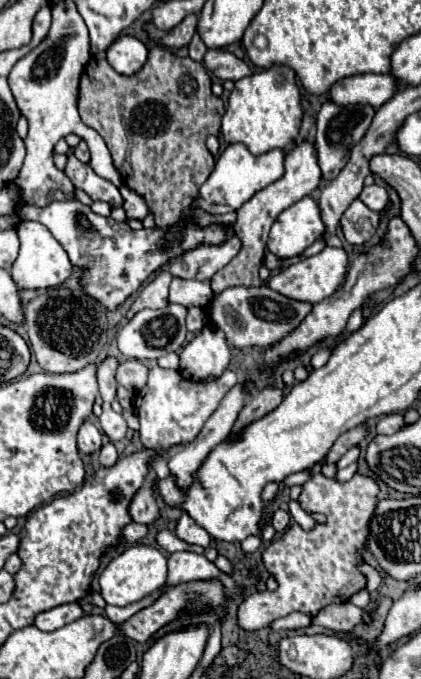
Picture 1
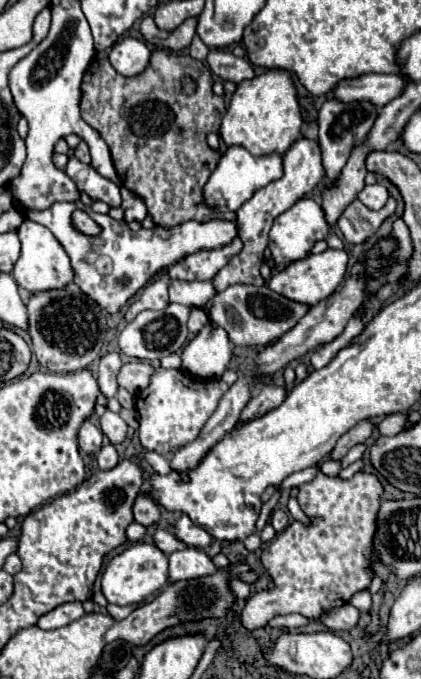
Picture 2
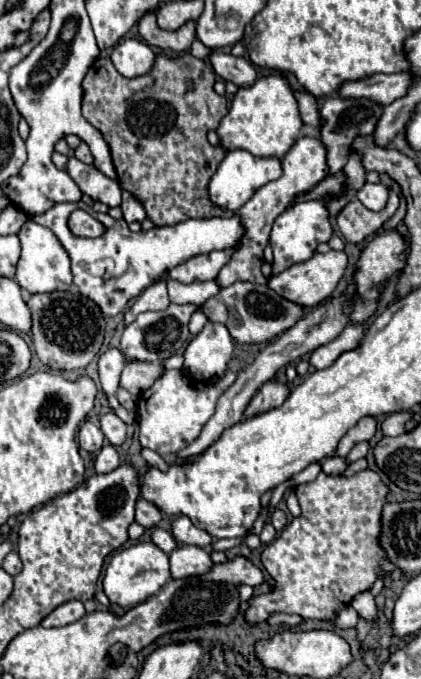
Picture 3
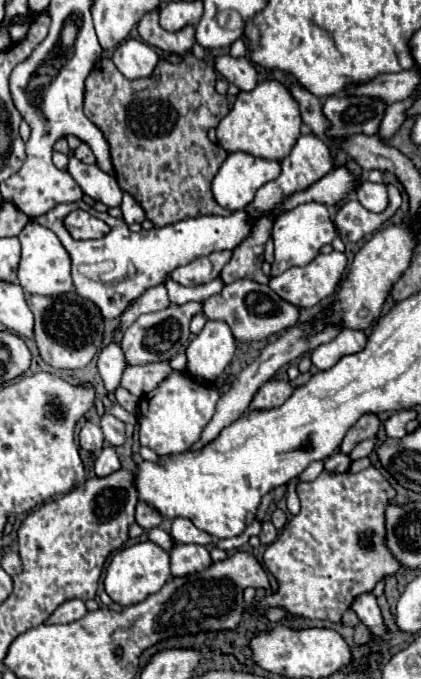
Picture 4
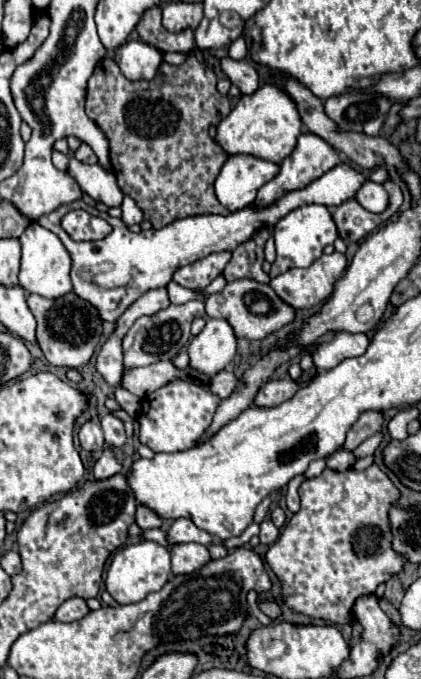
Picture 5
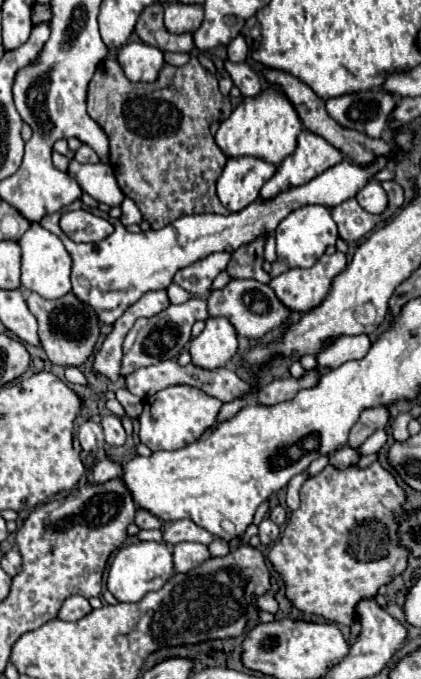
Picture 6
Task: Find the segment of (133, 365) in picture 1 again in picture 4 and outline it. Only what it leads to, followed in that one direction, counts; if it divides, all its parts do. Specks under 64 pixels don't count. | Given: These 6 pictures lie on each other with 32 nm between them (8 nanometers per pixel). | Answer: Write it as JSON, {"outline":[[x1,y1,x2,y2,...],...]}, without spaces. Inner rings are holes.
{"outline":[[168,362,132,366,124,370,120,386,132,392,134,396,144,396,152,392,160,382,164,382,170,374,172,374,172,366]]}

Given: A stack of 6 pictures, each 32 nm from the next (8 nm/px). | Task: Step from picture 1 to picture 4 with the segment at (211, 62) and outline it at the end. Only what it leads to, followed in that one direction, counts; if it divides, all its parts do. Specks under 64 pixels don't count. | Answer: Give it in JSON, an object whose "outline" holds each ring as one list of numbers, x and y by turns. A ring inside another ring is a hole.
{"outline":[[220,56,216,58,216,70,230,82,236,84,242,92,250,92,258,86,258,74,248,58]]}

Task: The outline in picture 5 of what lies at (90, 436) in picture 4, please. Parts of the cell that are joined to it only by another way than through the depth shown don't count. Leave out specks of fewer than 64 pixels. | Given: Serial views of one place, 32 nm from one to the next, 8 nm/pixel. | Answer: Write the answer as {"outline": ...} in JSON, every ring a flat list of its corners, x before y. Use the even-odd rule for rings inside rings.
{"outline":[[84,422,78,430,78,440,80,440,80,446,88,452,96,452,100,448,104,448,104,434,102,434,102,428,100,424,96,422]]}

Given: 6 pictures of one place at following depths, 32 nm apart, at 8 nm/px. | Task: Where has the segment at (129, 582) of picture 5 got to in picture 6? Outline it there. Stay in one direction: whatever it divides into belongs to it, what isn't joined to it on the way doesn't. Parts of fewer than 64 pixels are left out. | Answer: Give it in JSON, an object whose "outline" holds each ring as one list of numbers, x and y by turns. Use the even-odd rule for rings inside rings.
{"outline":[[134,542,116,552,108,570,108,590,120,602,140,602,148,592,160,590,174,574,172,548,164,542]]}

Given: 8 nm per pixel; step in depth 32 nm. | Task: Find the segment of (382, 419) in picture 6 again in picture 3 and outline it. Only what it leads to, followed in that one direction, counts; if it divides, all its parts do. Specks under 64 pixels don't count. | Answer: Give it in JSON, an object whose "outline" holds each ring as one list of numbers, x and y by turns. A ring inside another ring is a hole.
{"outline":[[364,416,354,428,350,428,350,430,346,432,344,440,340,440,340,444,338,444,338,448,336,448,336,454,338,454,338,456,346,456,346,454,352,450,354,444,364,442,364,440,370,440,370,438,376,434,376,428,378,428,376,420,374,420,372,416]]}

